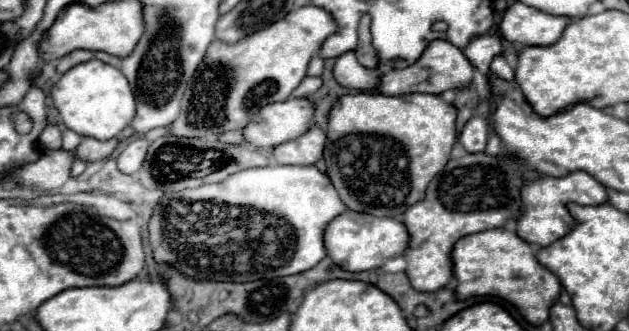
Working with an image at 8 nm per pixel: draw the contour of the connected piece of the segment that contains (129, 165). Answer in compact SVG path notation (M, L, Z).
M139 138L139 140L131 140L117 156L117 168L123 174L135 174L139 170L139 166L143 164L145 156L147 156L147 148L149 148L149 140Z

